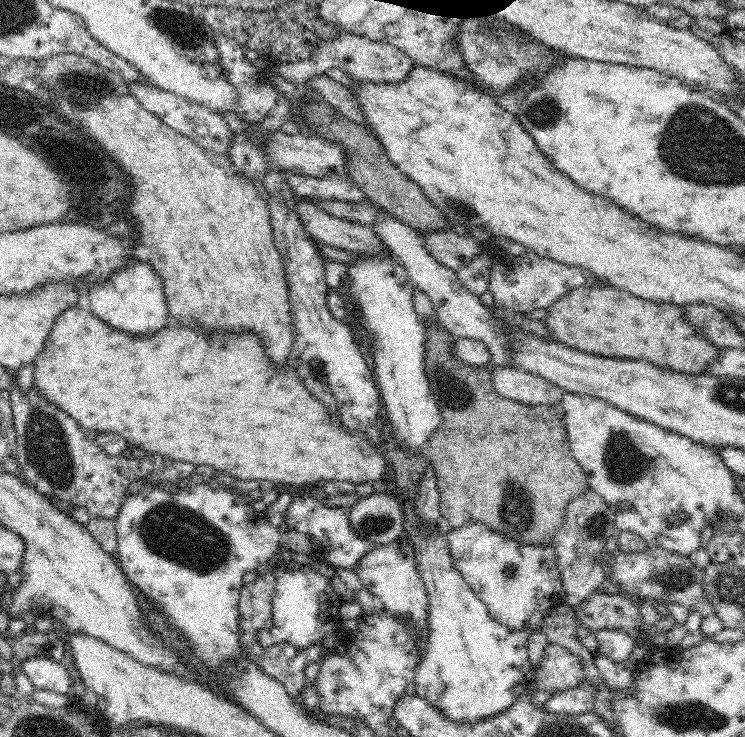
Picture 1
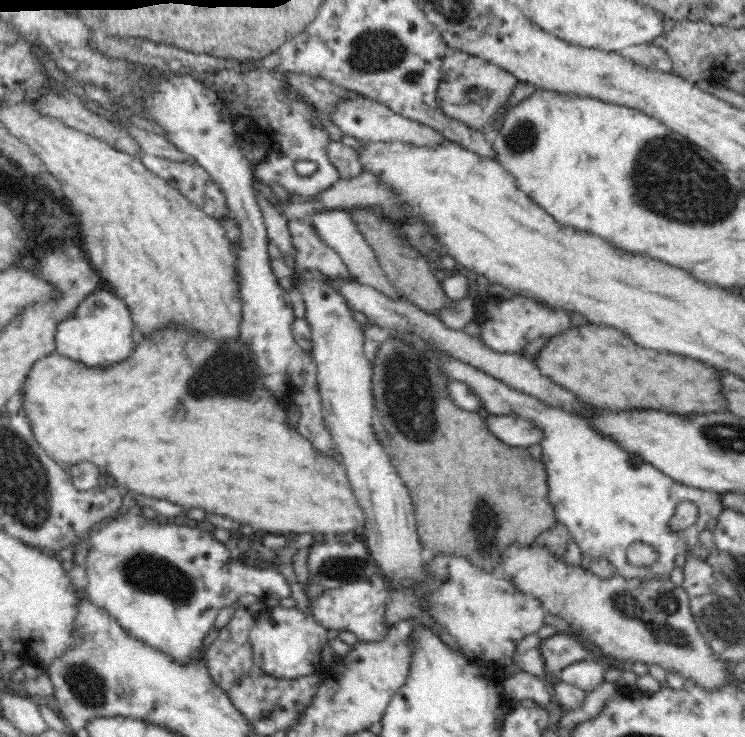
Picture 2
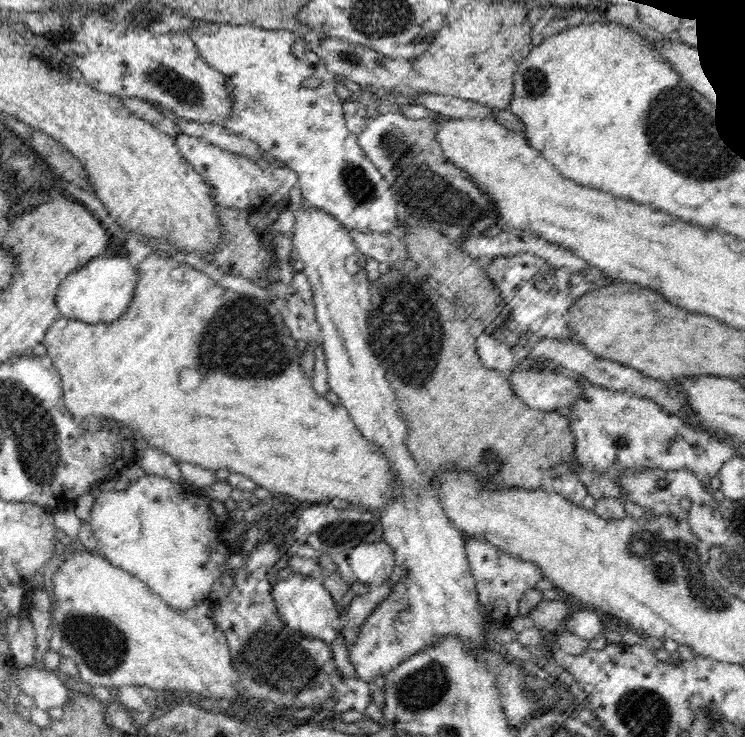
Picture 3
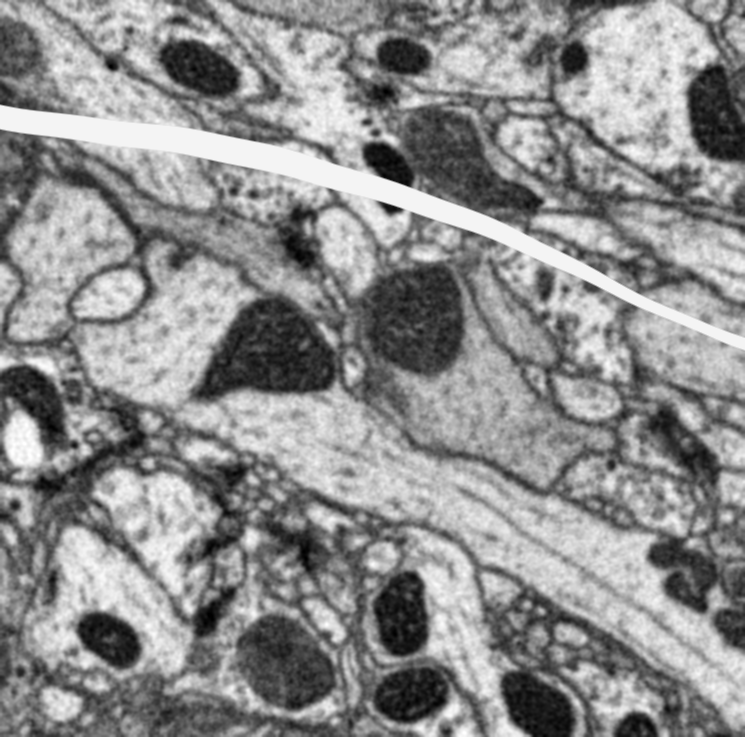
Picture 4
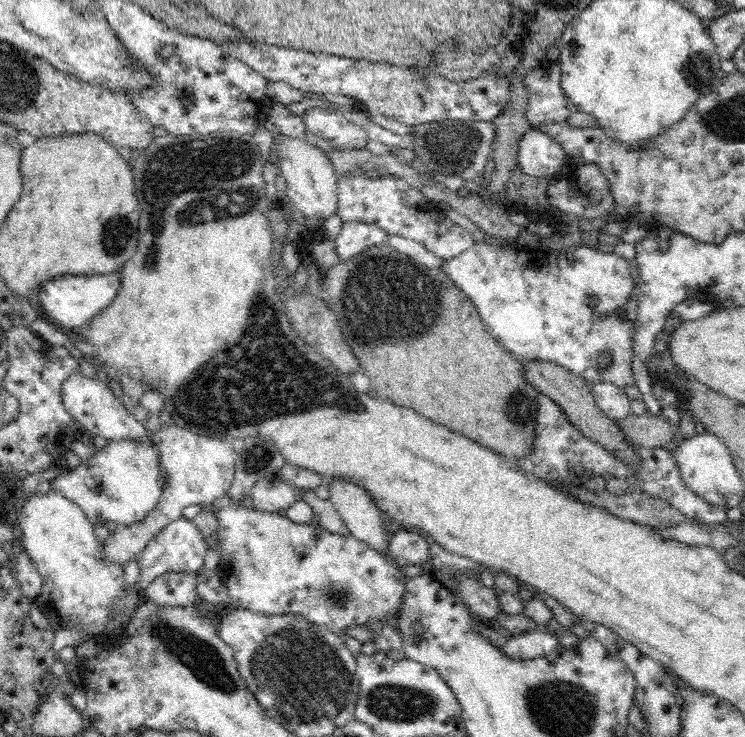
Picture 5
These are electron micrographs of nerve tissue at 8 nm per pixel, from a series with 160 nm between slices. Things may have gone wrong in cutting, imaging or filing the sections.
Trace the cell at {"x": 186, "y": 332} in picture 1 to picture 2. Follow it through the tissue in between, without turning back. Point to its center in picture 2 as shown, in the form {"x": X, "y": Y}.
{"x": 233, "y": 453}

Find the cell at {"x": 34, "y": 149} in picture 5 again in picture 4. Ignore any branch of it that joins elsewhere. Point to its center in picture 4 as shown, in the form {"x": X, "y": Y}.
{"x": 70, "y": 231}

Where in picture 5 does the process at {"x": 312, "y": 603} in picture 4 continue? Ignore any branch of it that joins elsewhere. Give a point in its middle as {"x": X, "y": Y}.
{"x": 400, "y": 701}

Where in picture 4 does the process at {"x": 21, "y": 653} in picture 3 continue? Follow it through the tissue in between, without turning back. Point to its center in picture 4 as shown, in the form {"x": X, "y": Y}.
{"x": 95, "y": 607}

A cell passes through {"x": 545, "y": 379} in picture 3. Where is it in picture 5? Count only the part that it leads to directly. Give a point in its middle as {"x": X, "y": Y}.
{"x": 610, "y": 399}

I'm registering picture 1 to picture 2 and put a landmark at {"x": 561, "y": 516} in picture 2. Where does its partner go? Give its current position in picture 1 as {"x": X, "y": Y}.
{"x": 587, "y": 475}

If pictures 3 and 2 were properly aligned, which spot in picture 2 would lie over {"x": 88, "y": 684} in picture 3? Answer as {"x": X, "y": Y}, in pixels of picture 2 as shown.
{"x": 77, "y": 719}

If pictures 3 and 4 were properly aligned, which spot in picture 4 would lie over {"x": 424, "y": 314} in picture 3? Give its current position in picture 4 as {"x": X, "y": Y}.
{"x": 445, "y": 319}

